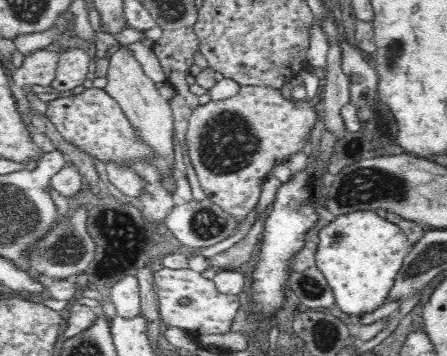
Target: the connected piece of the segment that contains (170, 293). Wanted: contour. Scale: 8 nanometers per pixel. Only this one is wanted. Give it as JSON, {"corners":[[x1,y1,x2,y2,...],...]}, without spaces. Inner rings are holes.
{"corners":[[160,267,154,271,154,289,159,301,159,314,165,325,177,326,191,338,209,336,209,334,227,334,231,332,233,318,239,312,239,296,223,294,217,290,213,280,205,278,191,268]]}

